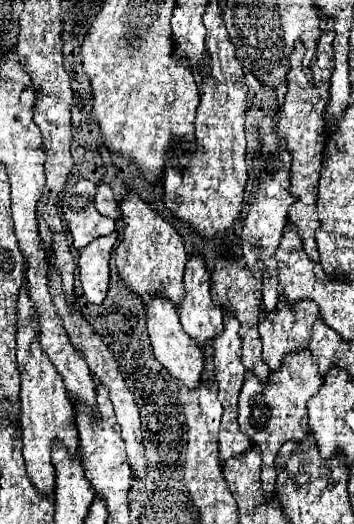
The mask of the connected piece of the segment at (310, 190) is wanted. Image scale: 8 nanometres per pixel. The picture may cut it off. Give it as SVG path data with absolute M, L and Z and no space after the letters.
M328 19L323 24L323 36L321 36L319 44L317 44L317 54L311 62L311 72L321 72L321 80L307 78L307 70L301 70L297 62L301 62L297 58L297 54L291 54L291 64L289 64L289 72L287 72L287 96L285 96L285 104L281 106L281 122L277 126L277 134L287 142L287 150L293 154L293 166L291 166L291 194L295 196L295 204L289 210L289 220L291 224L295 224L303 236L303 246L307 256L313 262L319 262L319 254L317 254L317 244L315 244L315 230L319 226L319 218L317 218L317 184L319 184L319 170L321 170L321 158L323 158L323 148L325 148L325 140L321 140L321 124L325 124L325 120L321 120L321 112L325 112L325 100L329 100L329 76L333 72L333 38L335 38L334 23Z

